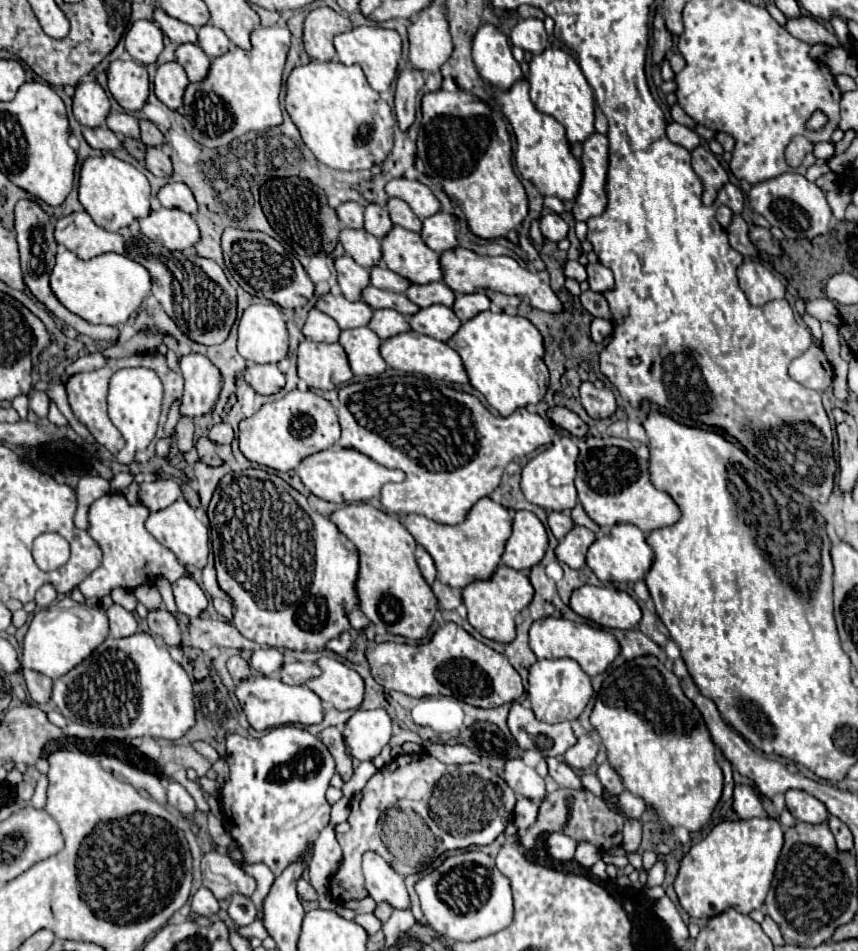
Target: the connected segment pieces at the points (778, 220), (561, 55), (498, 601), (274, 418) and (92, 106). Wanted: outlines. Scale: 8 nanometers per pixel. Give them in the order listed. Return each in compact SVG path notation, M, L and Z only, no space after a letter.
M782 173L774 179L752 185L748 191L748 203L772 227L778 227L788 239L816 237L816 235L828 233L830 229L832 211L830 211L824 191L798 173Z
M550 47L536 55L530 61L528 83L534 107L540 113L550 115L558 123L562 123L570 143L584 143L594 133L594 91L586 81L580 65L568 51L560 47Z
M500 565L490 581L474 581L464 587L464 605L468 609L470 625L486 639L498 643L510 643L516 637L516 617L522 609L530 605L534 597L534 589L528 581L528 575L522 571L514 571L506 565Z
M294 389L282 399L264 405L256 415L240 421L238 441L246 459L258 465L266 465L276 471L290 471L296 465L318 451L330 449L340 439L340 425L336 409L324 397L312 391Z
M96 81L80 83L76 87L72 113L84 127L104 127L104 121L110 113L106 91Z

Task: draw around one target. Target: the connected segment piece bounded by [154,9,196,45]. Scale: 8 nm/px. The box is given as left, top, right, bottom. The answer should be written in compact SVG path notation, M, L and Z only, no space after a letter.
M162 9L154 11L154 21L160 25L164 35L170 37L174 45L184 45L184 43L196 43L196 29L166 15Z

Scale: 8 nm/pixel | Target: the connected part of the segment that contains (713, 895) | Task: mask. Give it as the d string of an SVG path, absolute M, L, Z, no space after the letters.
M752 817L718 823L680 863L680 871L674 881L680 905L696 919L720 915L728 907L734 907L740 913L760 909L770 889L782 845L784 829L778 819Z

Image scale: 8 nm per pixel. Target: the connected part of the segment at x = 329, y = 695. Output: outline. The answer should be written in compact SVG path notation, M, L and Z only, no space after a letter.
M320 657L318 667L322 671L320 677L306 681L306 687L310 687L322 701L332 703L338 711L358 709L364 699L362 677L354 669L330 657Z

